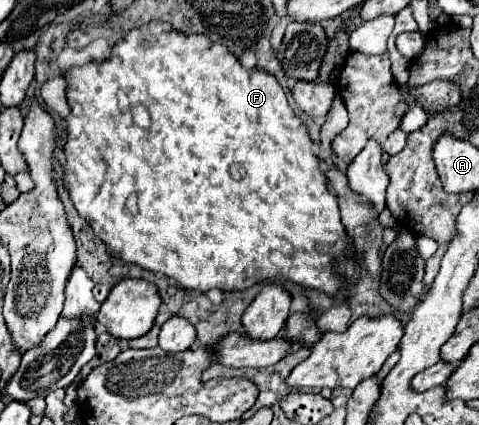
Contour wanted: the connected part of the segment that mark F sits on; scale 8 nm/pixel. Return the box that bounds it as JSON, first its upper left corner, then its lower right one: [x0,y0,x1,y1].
[64,21,358,297]

